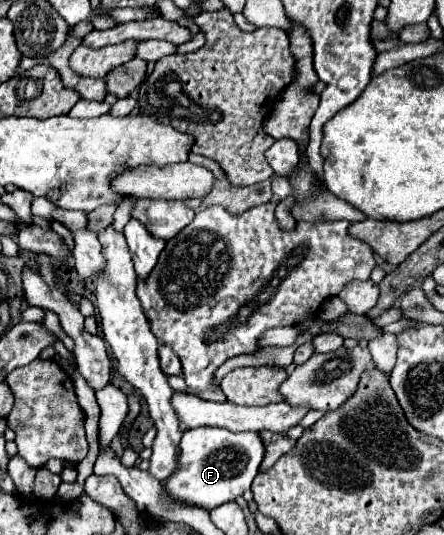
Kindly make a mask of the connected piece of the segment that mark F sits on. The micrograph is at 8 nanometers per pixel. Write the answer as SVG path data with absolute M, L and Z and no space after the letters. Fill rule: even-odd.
M221 427L187 429L179 447L179 471L165 481L165 489L177 501L195 503L207 511L243 495L259 473L259 465L265 455L259 433L233 433Z

